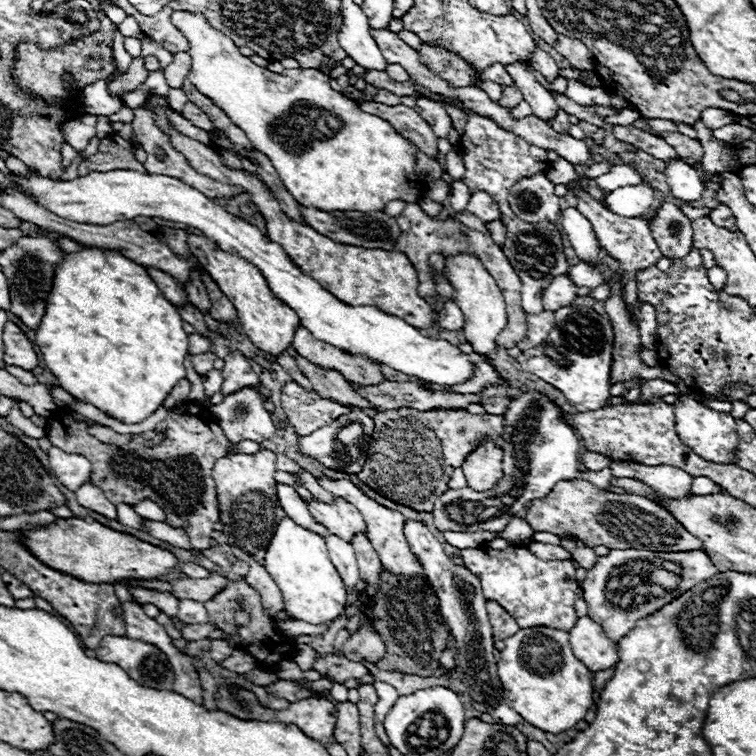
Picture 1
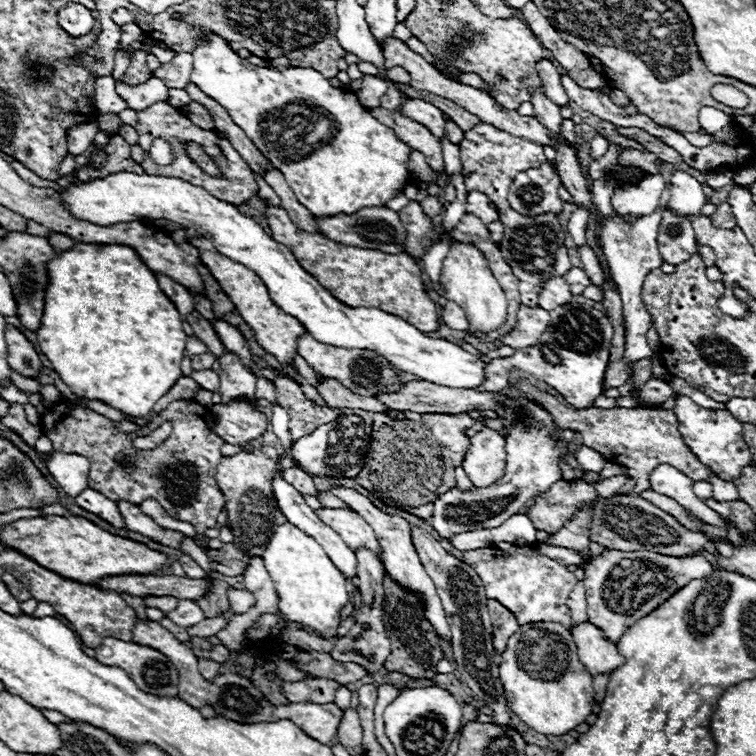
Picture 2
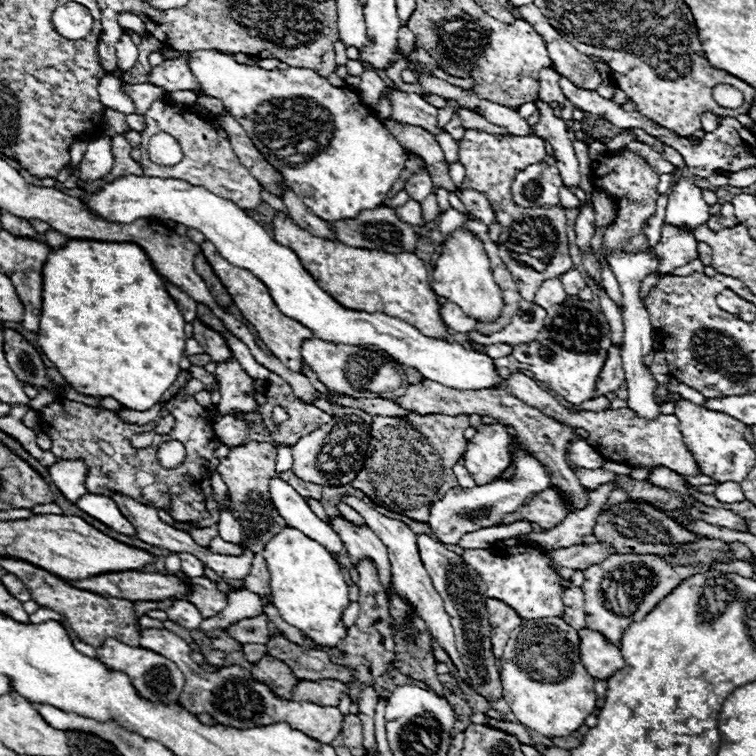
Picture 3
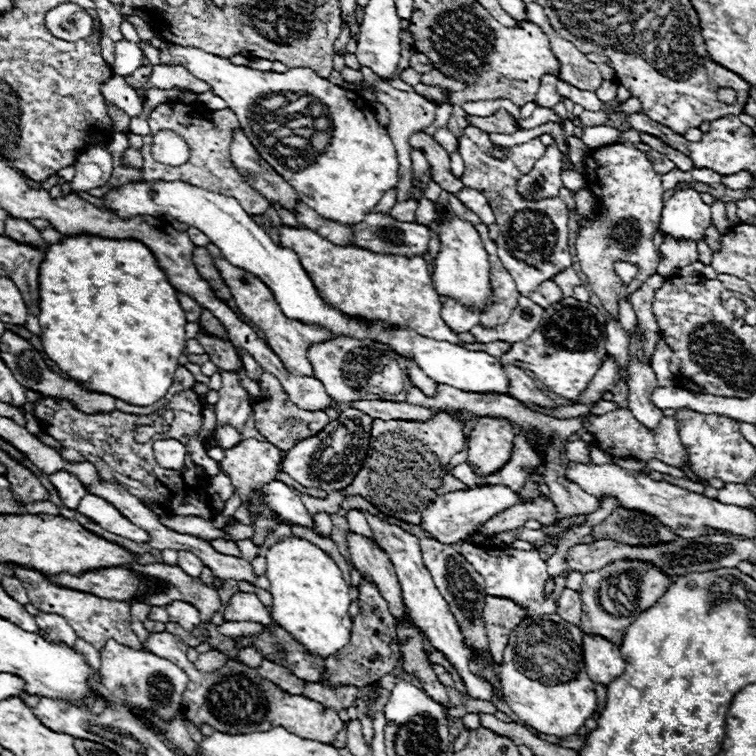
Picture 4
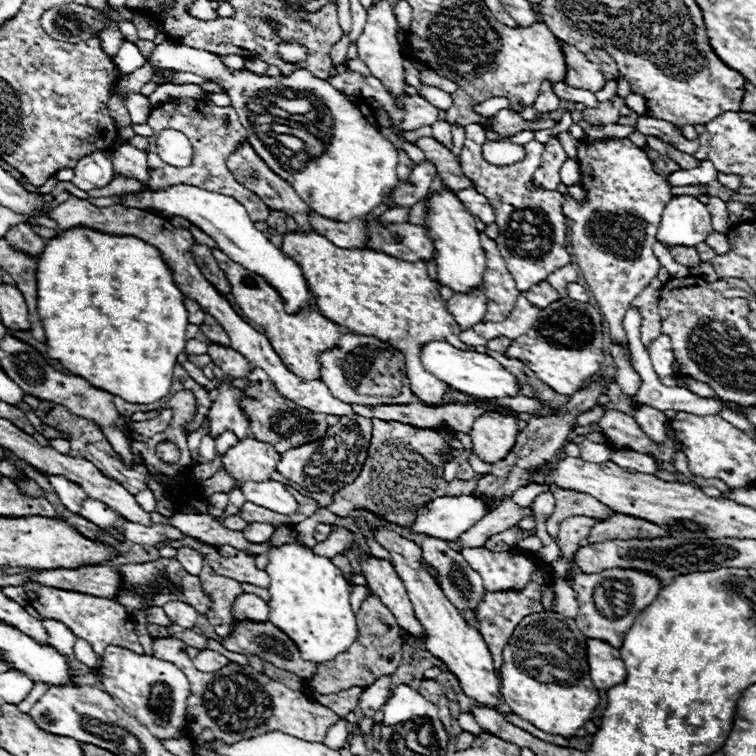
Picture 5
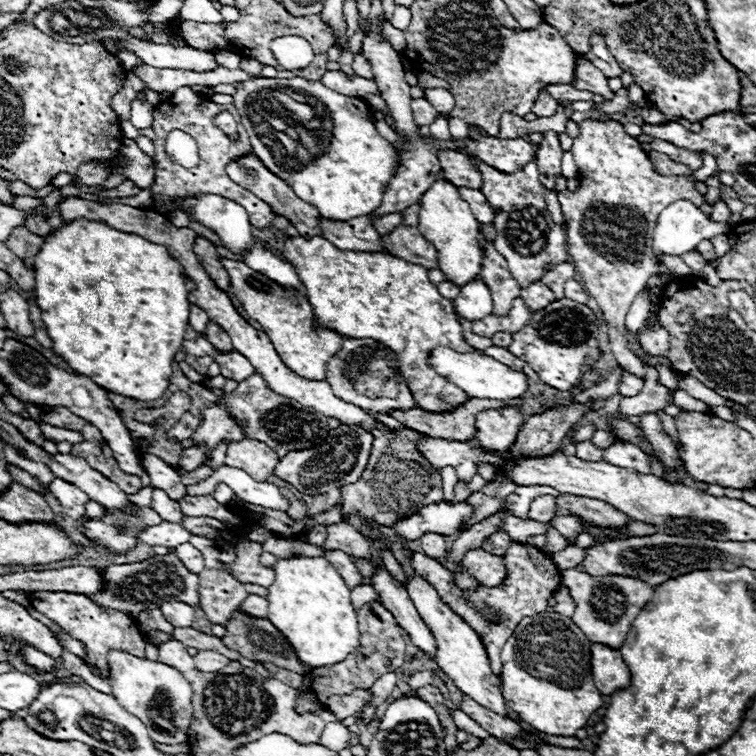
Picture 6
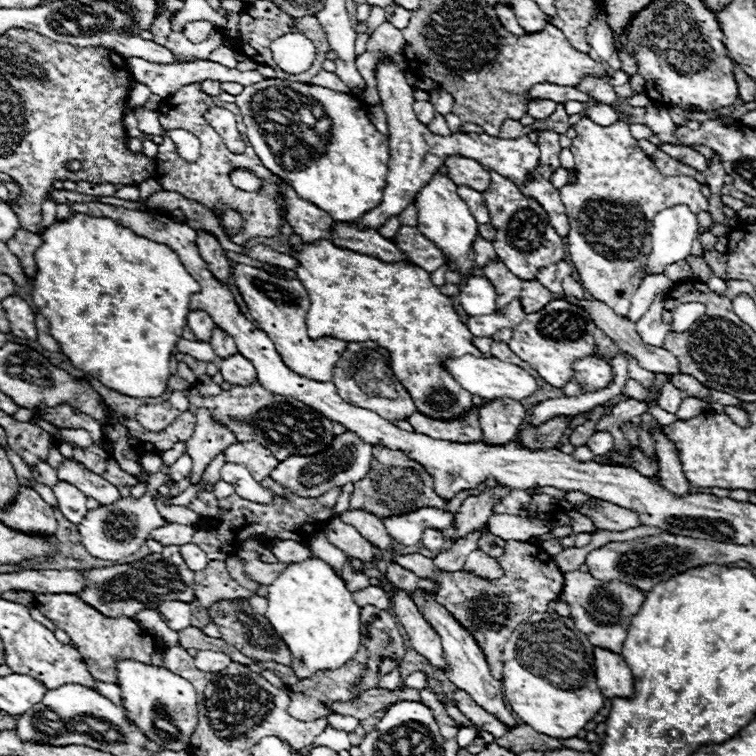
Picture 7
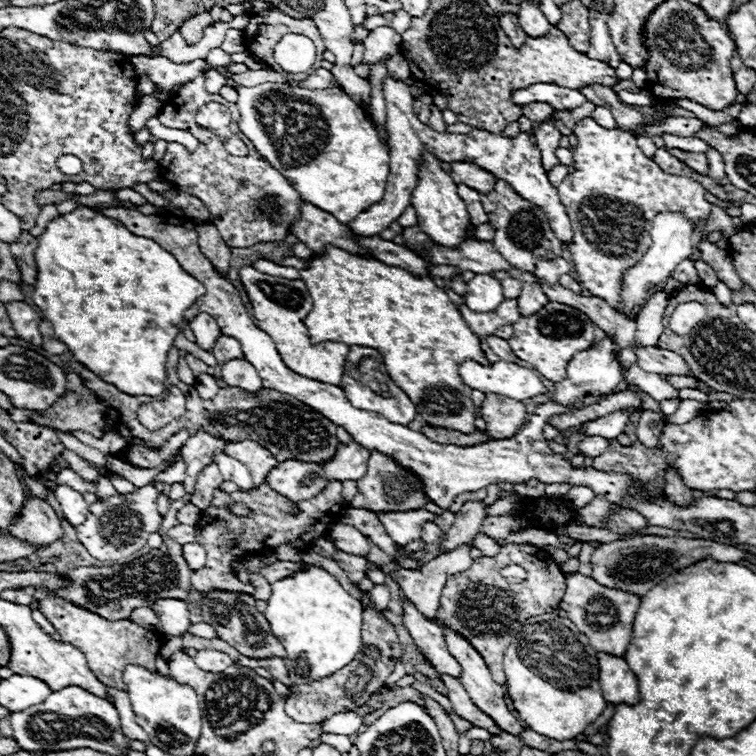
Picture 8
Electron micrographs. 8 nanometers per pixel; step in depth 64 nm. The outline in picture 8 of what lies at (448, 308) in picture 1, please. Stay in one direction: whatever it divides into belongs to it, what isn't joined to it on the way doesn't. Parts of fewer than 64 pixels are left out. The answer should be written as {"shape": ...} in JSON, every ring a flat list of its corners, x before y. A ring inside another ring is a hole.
{"shape":[[476,274,468,282,466,304,470,304,470,310,490,312,498,308,502,300,504,300,504,294,502,294,502,284,498,278,490,274]]}

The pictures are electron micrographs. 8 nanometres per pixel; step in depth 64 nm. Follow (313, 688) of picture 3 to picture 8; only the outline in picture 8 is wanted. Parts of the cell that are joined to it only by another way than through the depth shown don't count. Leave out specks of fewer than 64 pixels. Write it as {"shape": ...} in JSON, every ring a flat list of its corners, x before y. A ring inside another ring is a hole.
{"shape":[[408,686,408,688,398,688,394,692,380,692,380,694,372,696,372,700,368,704,356,708,354,712,358,712,358,714,370,714,372,708,380,706,378,704,380,700,382,700,382,706,396,706,396,704,402,704,402,702,416,702,416,704,424,706,424,694]]}

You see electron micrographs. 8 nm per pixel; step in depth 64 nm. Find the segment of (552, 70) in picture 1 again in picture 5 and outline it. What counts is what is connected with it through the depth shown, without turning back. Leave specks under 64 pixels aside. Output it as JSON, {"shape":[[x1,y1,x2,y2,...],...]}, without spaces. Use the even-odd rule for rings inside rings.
{"shape":[[542,82,540,92,538,92,538,98,536,98,536,102,534,102,534,110,546,114,546,112,558,110,558,104,560,104,560,100,558,100,558,96,552,92,552,82]]}

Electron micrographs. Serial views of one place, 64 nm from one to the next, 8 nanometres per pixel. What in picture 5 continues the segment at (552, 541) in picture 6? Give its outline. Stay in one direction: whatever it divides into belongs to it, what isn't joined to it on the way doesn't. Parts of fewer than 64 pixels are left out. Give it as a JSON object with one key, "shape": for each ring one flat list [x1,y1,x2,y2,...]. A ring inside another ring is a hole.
{"shape":[[550,486,556,506,554,506,554,514,548,518,546,522,546,532,556,540,558,536,558,524,568,518,568,516,590,516,590,518,598,518,598,520,608,520,610,516,614,516,614,510,608,508,606,504,598,502,596,498,590,498,588,494,578,494,572,490,558,490,556,486]]}

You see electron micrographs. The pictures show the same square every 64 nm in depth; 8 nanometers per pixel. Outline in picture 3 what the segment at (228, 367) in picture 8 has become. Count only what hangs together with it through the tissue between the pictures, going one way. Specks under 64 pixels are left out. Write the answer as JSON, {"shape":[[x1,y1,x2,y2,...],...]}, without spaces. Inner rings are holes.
{"shape":[[198,318,192,322,194,324,194,340,198,340,204,348,204,352,214,360,214,362,224,362,226,358,232,358,232,350,226,344,224,336,210,330,208,326,204,326]]}

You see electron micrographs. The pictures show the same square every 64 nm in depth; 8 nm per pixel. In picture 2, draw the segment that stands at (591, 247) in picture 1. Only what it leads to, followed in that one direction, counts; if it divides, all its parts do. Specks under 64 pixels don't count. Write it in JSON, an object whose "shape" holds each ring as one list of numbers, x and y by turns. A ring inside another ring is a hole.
{"shape":[[578,208,578,210,570,216,566,228,568,228,572,240,576,242,576,246,580,246,580,244,586,242,584,230,586,230,586,224,588,224,588,222,590,222,590,214,586,212,586,208]]}

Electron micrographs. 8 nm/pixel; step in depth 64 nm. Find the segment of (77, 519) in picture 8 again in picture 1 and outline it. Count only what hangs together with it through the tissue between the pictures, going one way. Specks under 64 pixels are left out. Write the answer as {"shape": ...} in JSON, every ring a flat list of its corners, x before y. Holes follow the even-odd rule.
{"shape":[[52,446,48,450,50,470,68,490,76,492,90,478,90,462,82,454,68,454]]}

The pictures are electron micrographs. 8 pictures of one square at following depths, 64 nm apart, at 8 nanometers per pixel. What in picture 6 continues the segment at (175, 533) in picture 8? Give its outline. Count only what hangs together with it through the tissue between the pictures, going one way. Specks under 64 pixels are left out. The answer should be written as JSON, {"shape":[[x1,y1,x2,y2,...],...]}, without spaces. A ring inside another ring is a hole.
{"shape":[[162,522,158,526,150,526,146,532,140,534,140,542,144,544,158,544,158,546,168,546,168,548,176,548,182,542,190,540,190,532,182,526,182,524,172,524,172,522]]}

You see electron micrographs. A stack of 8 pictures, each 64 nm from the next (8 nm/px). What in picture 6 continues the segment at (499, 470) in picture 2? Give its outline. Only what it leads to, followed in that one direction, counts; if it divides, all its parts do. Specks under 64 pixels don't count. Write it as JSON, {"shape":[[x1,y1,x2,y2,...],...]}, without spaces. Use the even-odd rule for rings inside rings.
{"shape":[[516,406,482,410,476,416,476,442,484,450,508,450,524,424,524,414]]}

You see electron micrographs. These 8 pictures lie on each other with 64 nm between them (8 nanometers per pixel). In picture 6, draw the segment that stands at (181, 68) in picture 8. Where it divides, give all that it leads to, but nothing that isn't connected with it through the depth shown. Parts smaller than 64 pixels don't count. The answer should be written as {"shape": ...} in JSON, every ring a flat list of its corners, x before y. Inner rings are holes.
{"shape":[[138,62,136,66,132,66,132,72,136,72,144,80,144,86,154,92,176,92,182,86,216,86,254,78,254,74,248,74,244,70,228,70,220,64,216,70,192,72,192,70,152,68,144,62]]}

